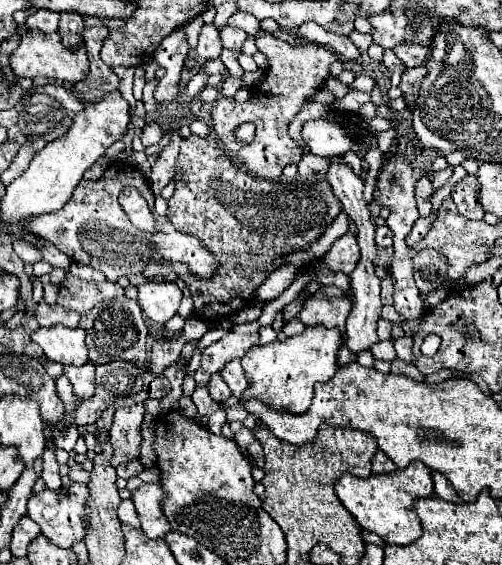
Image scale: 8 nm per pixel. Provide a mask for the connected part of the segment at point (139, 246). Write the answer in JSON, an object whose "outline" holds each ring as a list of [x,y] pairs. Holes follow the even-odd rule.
{"outline":[[[115,161],[115,163],[111,163],[105,169],[101,179],[97,179],[97,181],[83,179],[77,185],[77,189],[75,189],[73,197],[69,199],[69,203],[61,211],[33,217],[27,223],[27,229],[33,235],[51,241],[71,261],[75,261],[79,265],[89,265],[89,267],[101,271],[107,277],[107,281],[117,281],[123,275],[129,277],[129,275],[143,273],[143,269],[149,263],[159,263],[159,253],[161,253],[161,249],[159,249],[161,221],[157,219],[153,201],[155,201],[155,197],[153,197],[153,193],[149,189],[149,181],[143,177],[143,173],[137,167],[129,165],[129,163]],[[127,185],[137,187],[143,193],[143,197],[147,199],[149,209],[153,211],[155,223],[157,223],[155,225],[155,233],[137,229],[129,221],[125,211],[121,209],[117,197],[119,197],[121,189],[127,187]]]}

